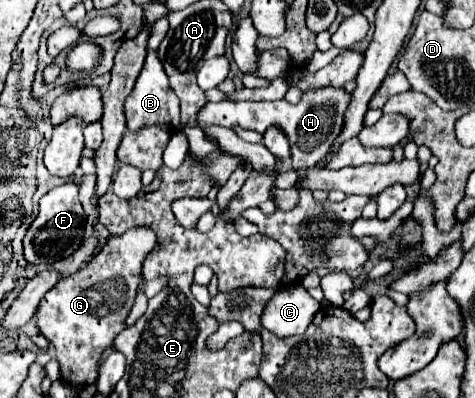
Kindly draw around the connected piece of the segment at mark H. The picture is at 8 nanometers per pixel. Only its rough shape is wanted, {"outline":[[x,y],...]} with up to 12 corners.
{"outline":[[324,86],[298,104],[208,102],[198,126],[278,126],[296,172],[328,156],[350,92]]}

